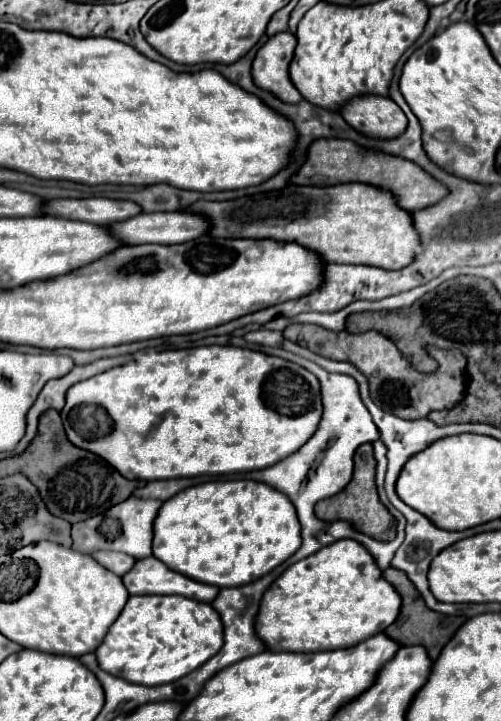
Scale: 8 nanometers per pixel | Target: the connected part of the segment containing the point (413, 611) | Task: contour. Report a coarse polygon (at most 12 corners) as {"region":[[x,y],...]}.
{"region":[[403,571],[383,577],[403,605],[385,635],[401,645],[421,643],[431,661],[465,617],[429,611]]}

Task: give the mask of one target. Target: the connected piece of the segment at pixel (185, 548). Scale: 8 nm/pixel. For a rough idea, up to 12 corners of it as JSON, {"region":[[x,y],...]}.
{"region":[[261,481],[193,485],[155,519],[153,555],[215,587],[301,547]]}

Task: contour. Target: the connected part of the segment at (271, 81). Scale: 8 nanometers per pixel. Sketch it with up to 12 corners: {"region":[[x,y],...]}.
{"region":[[277,33],[255,55],[259,89],[299,103],[289,81],[295,35]]}

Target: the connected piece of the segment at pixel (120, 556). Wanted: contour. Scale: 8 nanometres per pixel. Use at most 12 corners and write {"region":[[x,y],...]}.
{"region":[[95,551],[105,569],[125,575],[135,563],[133,557],[117,551]]}

